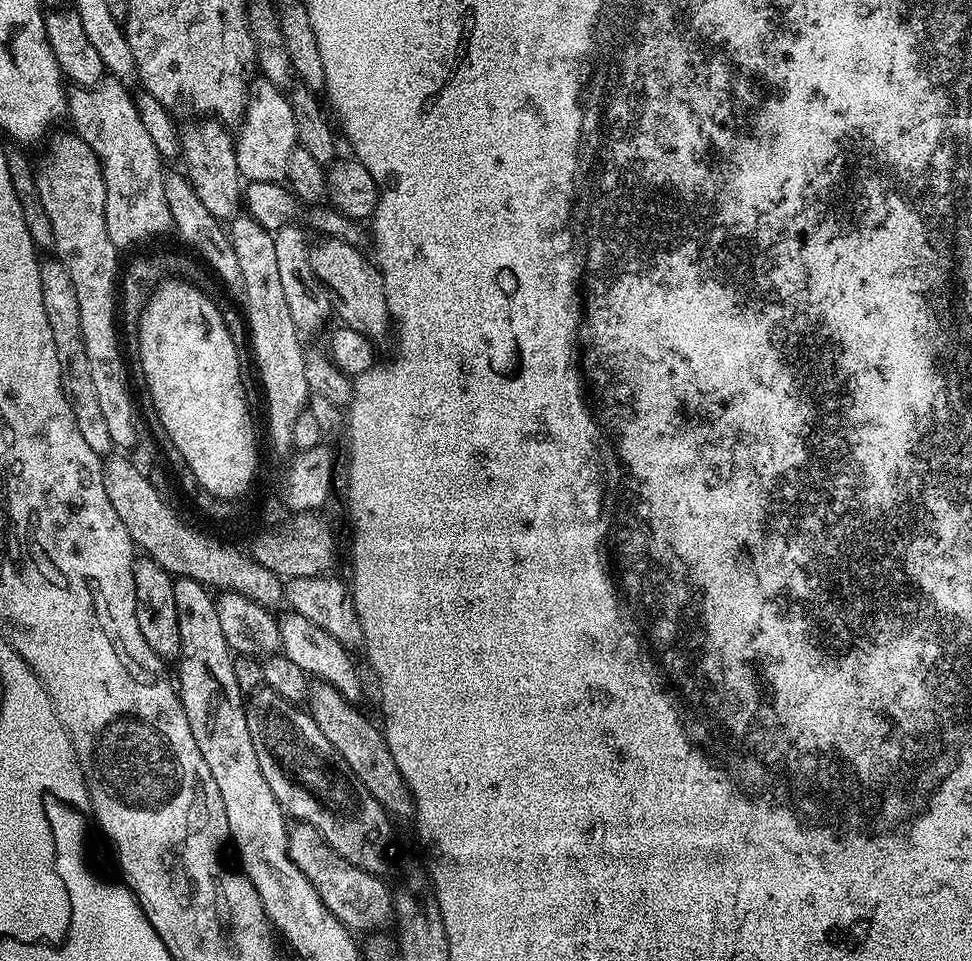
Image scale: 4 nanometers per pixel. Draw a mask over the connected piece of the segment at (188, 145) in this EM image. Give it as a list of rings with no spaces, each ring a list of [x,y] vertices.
[[[200,118],[188,129],[181,131],[182,162],[188,166],[186,177],[198,199],[218,221],[228,222],[242,208],[242,177],[238,170],[236,141],[223,123],[215,118]]]

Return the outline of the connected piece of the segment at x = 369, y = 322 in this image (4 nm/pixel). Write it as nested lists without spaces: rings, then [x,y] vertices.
[[[320,238],[320,241],[313,243],[309,247],[310,266],[314,266],[314,274],[320,279],[320,283],[328,289],[333,297],[337,296],[340,301],[335,301],[334,312],[340,315],[339,323],[345,328],[352,328],[358,334],[362,334],[366,339],[373,342],[384,340],[390,336],[390,325],[393,323],[392,315],[388,312],[386,302],[386,286],[380,273],[379,267],[371,259],[364,257],[365,253],[359,248],[350,246],[341,240],[331,238]]]

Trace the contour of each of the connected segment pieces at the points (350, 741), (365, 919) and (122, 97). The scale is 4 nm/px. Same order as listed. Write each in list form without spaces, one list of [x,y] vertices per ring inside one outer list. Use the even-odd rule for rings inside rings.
[[[316,682],[308,689],[306,711],[318,730],[322,730],[326,742],[338,750],[346,766],[350,766],[362,786],[370,790],[370,794],[383,806],[385,812],[411,821],[416,815],[416,800],[400,773],[398,762],[394,760],[394,754],[390,754],[390,746],[384,741],[383,731],[377,725],[375,728],[356,707],[353,701],[342,698],[342,694],[338,694],[338,690],[329,684]]]
[[[293,823],[288,829],[288,852],[292,860],[302,870],[302,874],[316,887],[316,892],[324,899],[324,905],[335,914],[350,930],[368,928],[380,930],[384,923],[394,916],[394,896],[379,875],[362,870],[350,861],[344,860],[324,843],[324,837],[314,826]]]
[[[108,78],[95,88],[73,87],[68,92],[67,119],[76,135],[88,143],[100,163],[106,186],[106,234],[118,250],[139,240],[160,236],[173,227],[163,185],[166,160],[150,138],[123,83]]]

